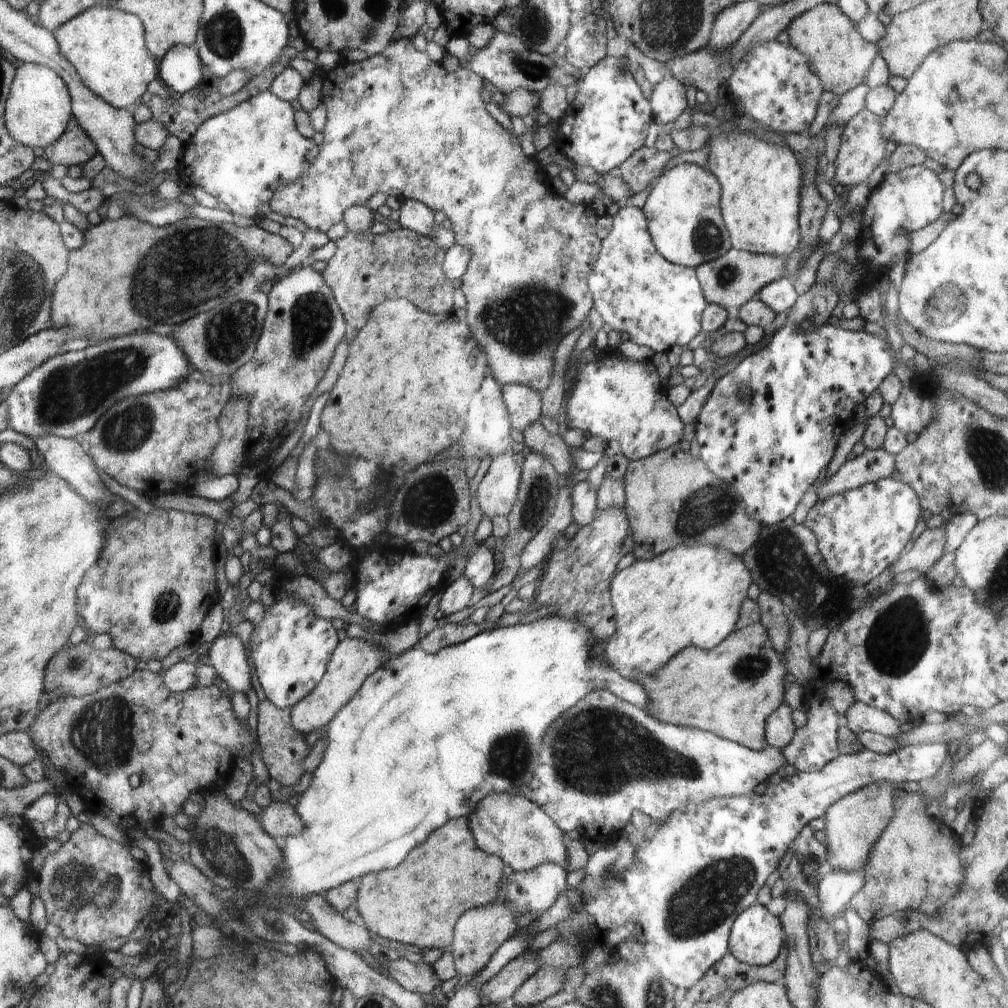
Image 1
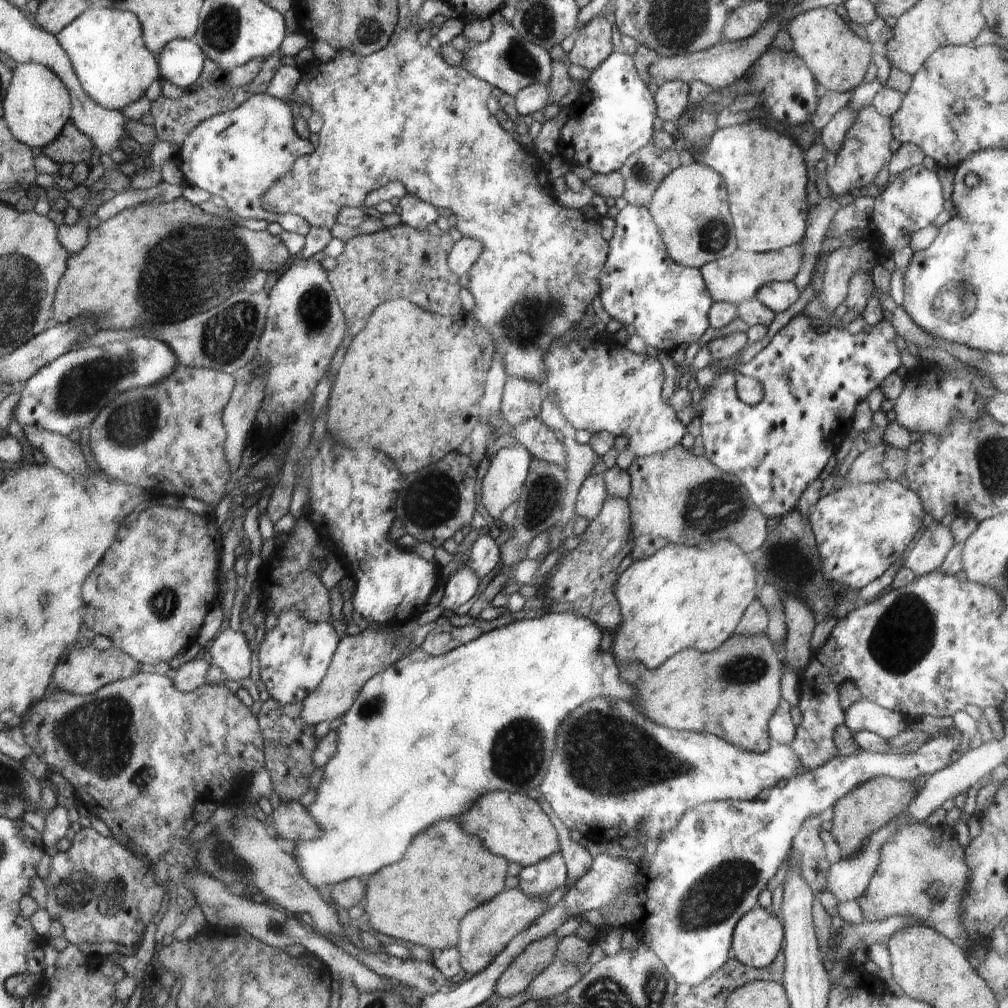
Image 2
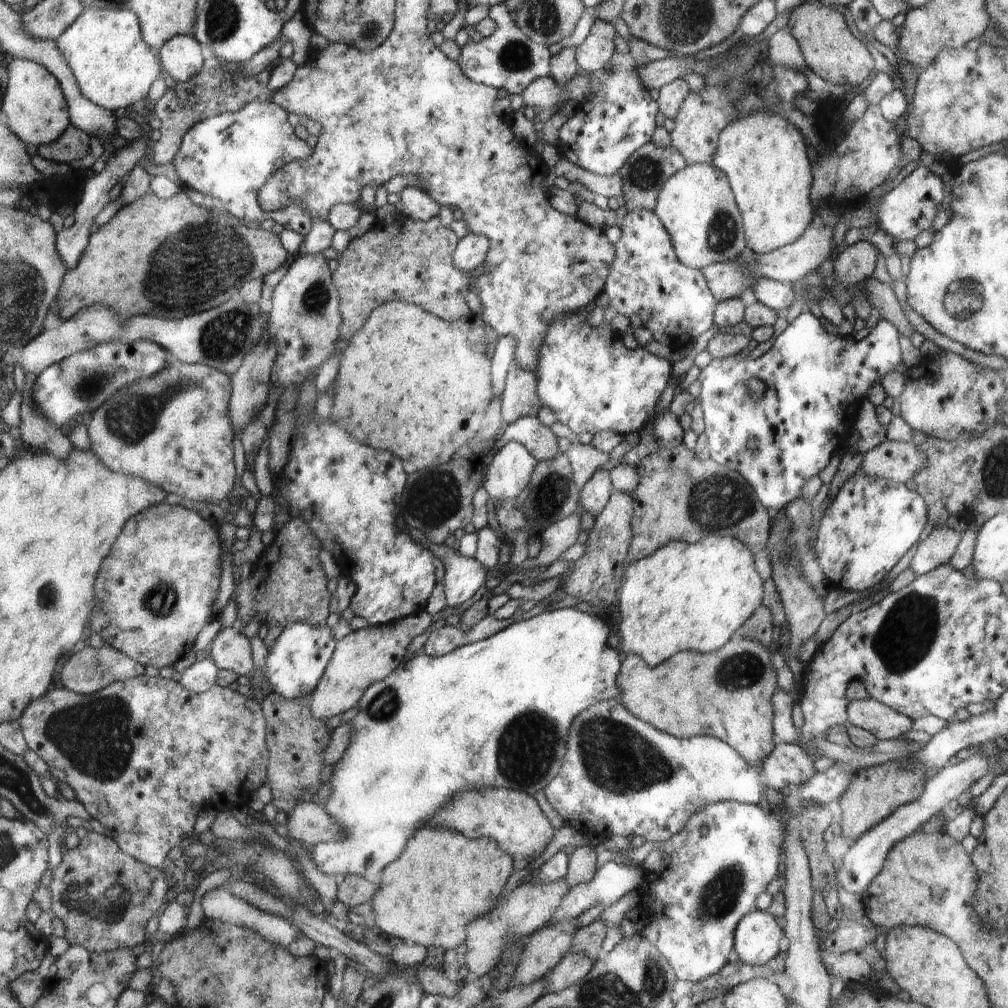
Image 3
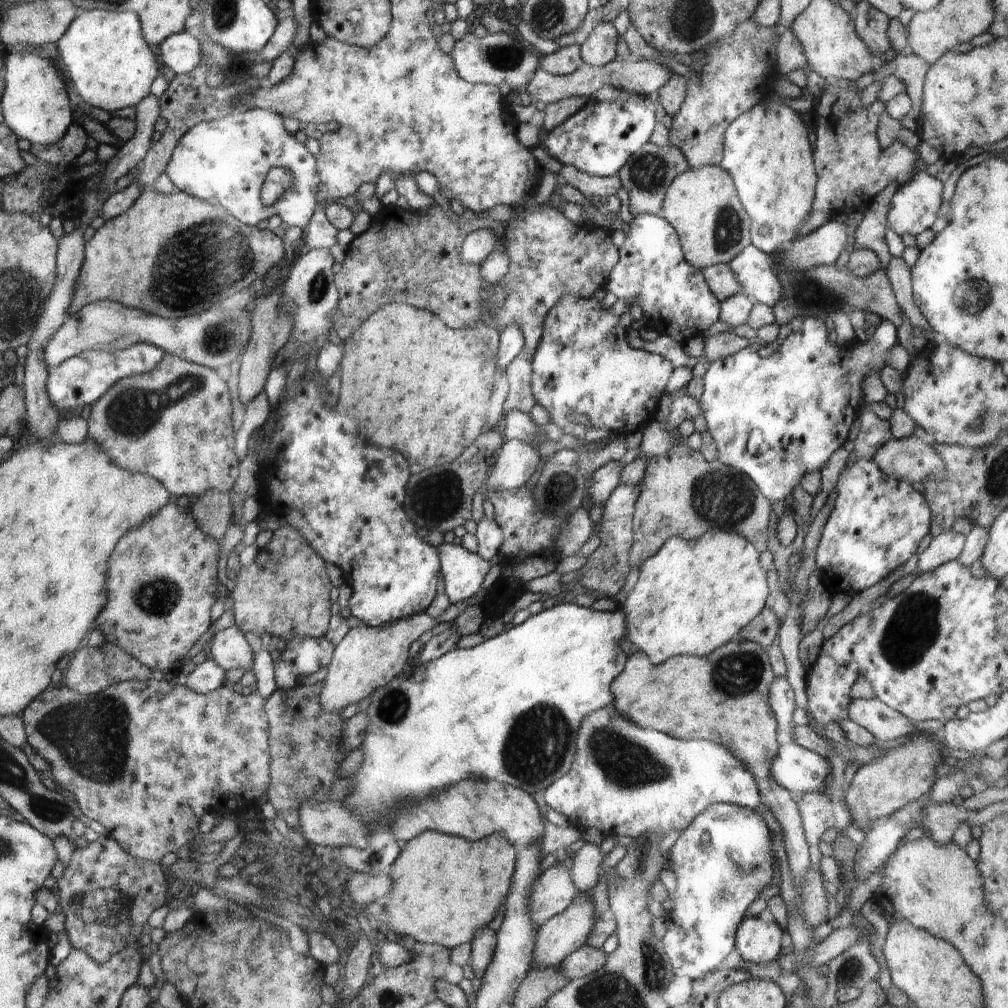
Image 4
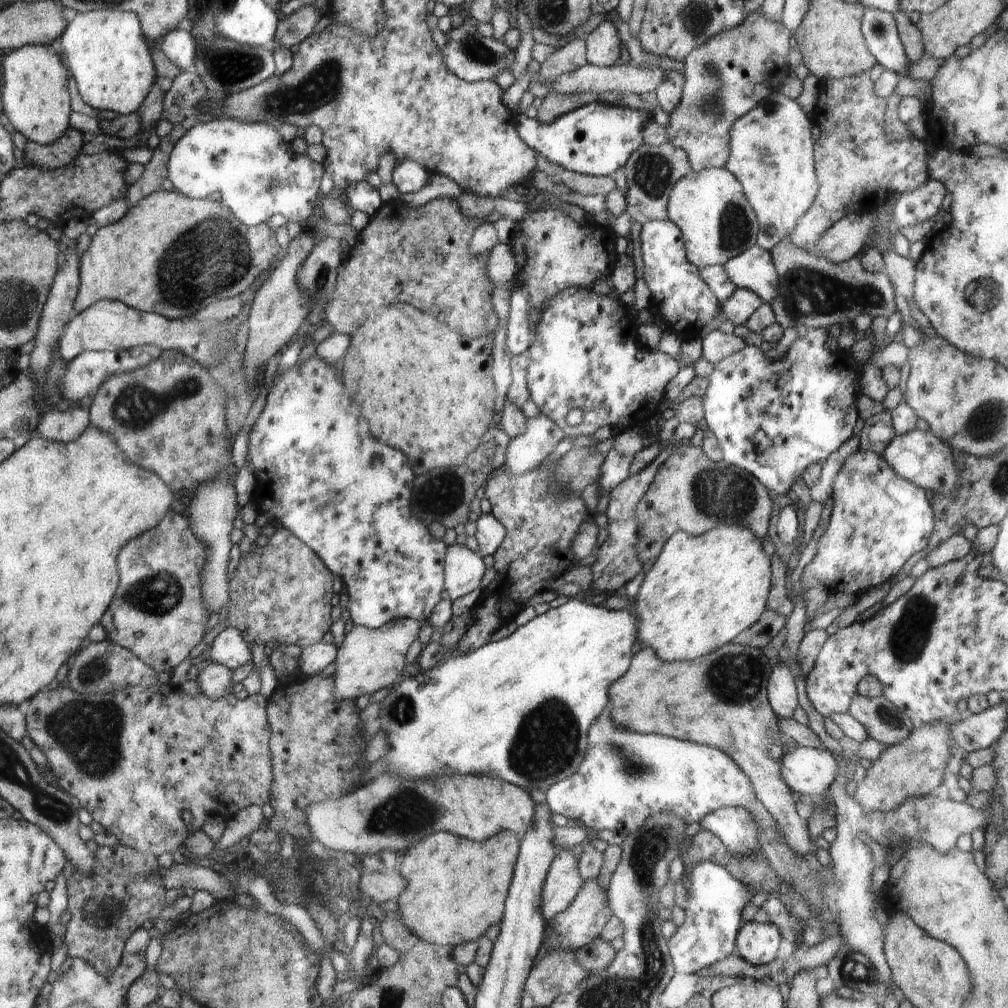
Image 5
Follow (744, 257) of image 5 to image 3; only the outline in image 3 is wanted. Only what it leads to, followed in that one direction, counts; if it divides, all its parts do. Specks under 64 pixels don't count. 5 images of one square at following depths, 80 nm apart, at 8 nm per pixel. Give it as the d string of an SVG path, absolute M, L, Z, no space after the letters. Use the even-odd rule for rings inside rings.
M756 277L750 289L758 302L775 309L780 316L784 316L794 300L799 298L791 285L768 277Z

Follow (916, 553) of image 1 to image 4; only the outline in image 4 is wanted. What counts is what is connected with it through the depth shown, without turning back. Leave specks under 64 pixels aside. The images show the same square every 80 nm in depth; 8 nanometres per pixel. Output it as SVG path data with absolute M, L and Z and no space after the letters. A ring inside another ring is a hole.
M952 530L940 532L930 538L918 556L918 566L916 566L918 574L930 572L956 560L964 548L964 542L965 536Z

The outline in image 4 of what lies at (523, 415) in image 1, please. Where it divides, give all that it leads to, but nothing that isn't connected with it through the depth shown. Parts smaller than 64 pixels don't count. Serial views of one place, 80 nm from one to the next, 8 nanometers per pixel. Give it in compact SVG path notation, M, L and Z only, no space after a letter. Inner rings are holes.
M521 353L505 370L508 378L508 395L503 407L503 418L512 410L528 415L534 406L532 396L532 366L530 354Z

